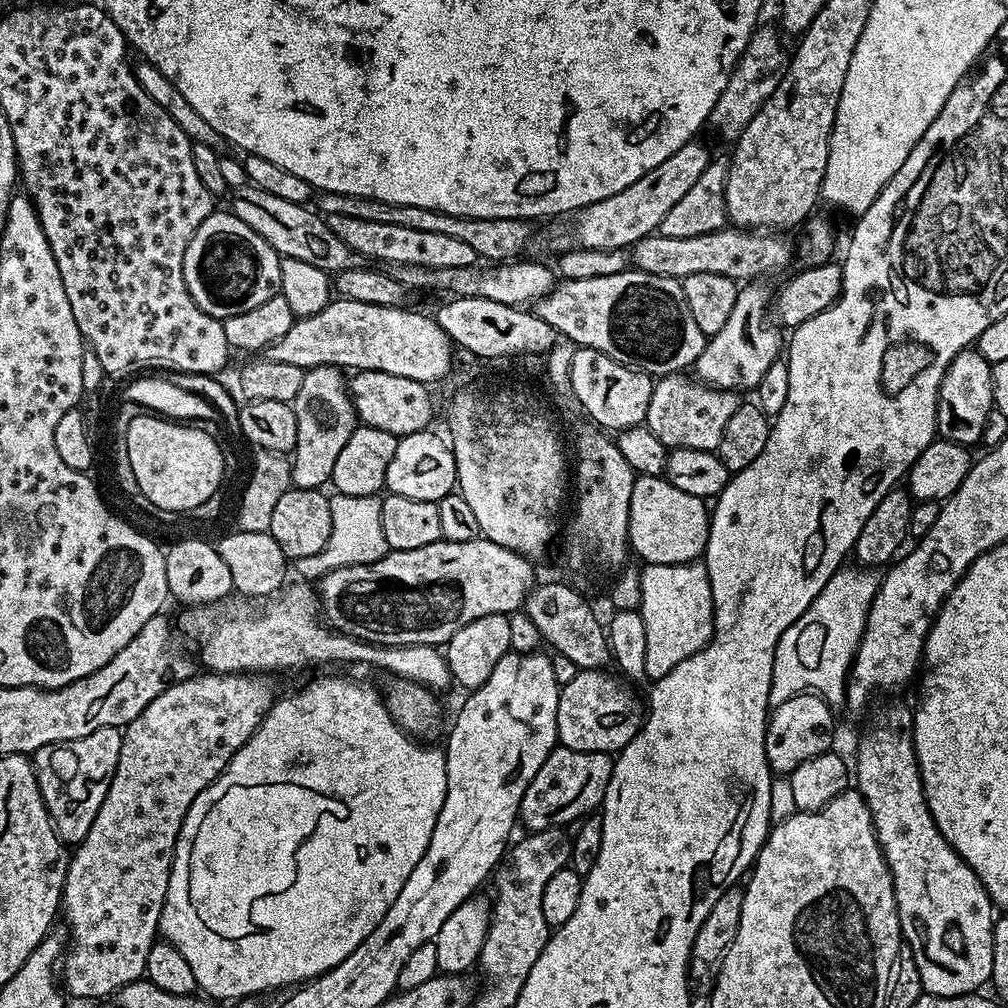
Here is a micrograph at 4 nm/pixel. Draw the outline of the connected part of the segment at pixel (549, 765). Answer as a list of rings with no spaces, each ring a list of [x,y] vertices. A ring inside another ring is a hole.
[[[557,746],[552,749],[546,762],[534,774],[534,782],[526,786],[526,794],[522,794],[520,814],[518,817],[521,825],[525,824],[528,832],[541,832],[547,828],[568,826],[568,823],[579,821],[581,818],[595,813],[604,803],[606,786],[610,786],[610,774],[612,773],[613,757],[606,752],[587,752],[586,750],[574,750]]]

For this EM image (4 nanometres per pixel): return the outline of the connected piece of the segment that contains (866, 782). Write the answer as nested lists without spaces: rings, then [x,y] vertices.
[[[884,704],[881,708],[873,707],[871,709],[872,717],[868,720],[868,725],[864,728],[864,733],[860,736],[860,745],[856,748],[856,764],[854,760],[854,788],[855,791],[862,794],[862,798],[866,802],[866,806],[872,815],[874,822],[874,830],[876,837],[880,843],[882,854],[886,858],[888,868],[892,871],[892,881],[894,882],[894,898],[896,899],[896,909],[898,910],[898,918],[900,919],[900,935],[903,943],[910,946],[910,950],[914,950],[914,962],[918,962],[918,975],[922,977],[922,986],[925,993],[929,996],[967,996],[976,994],[981,991],[983,984],[987,985],[992,978],[992,934],[994,931],[994,905],[992,899],[989,898],[988,892],[982,886],[982,882],[978,878],[978,874],[974,874],[974,870],[970,870],[970,866],[966,866],[966,862],[959,856],[950,846],[950,842],[946,842],[946,838],[942,838],[942,834],[938,830],[938,826],[934,822],[934,818],[928,809],[928,803],[924,797],[924,787],[922,786],[922,778],[920,777],[920,767],[918,766],[918,758],[916,757],[916,747],[914,746],[914,738],[912,737],[912,717],[914,715],[911,707],[907,708],[904,704]]]

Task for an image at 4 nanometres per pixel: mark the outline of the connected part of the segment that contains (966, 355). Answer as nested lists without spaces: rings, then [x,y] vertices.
[[[966,347],[950,362],[940,383],[940,397],[936,403],[936,431],[939,439],[965,446],[979,445],[987,415],[992,409],[992,365],[982,358],[975,347]]]

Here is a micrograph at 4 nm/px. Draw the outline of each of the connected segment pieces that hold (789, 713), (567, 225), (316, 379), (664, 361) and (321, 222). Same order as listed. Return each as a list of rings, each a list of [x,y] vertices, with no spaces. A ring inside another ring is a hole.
[[[799,692],[797,696],[786,698],[786,702],[775,705],[768,717],[766,730],[766,758],[768,766],[776,774],[791,774],[802,762],[810,758],[818,758],[818,754],[829,751],[833,747],[832,739],[836,736],[836,720],[832,717],[833,705],[828,704],[815,692]]]
[[[693,138],[682,150],[674,150],[666,162],[654,166],[638,182],[630,182],[626,190],[618,190],[618,194],[610,194],[610,198],[599,200],[585,208],[577,208],[575,212],[569,212],[555,217],[555,220],[541,234],[540,240],[548,252],[563,254],[572,251],[573,248],[585,248],[586,250],[625,250],[631,249],[642,238],[653,235],[659,229],[662,218],[681,198],[689,192],[702,178],[702,170],[710,162],[708,148],[699,144],[699,139]]]
[[[331,364],[307,369],[291,406],[294,418],[298,418],[296,447],[290,453],[291,483],[297,488],[323,489],[334,474],[334,461],[338,453],[342,451],[342,446],[346,446],[346,442],[350,442],[350,434],[358,427],[345,373]]]
[[[625,270],[602,278],[566,280],[535,301],[534,311],[563,339],[573,340],[573,345],[598,350],[653,378],[691,369],[706,343],[686,306],[683,283],[658,274]]]
[[[254,187],[231,189],[232,215],[242,218],[254,234],[266,238],[270,246],[281,258],[298,258],[298,262],[310,262],[310,266],[318,266],[318,270],[329,274],[339,274],[345,268],[363,268],[366,258],[362,254],[352,252],[334,230],[330,230],[327,219],[319,211],[303,204],[285,202],[274,194],[266,194],[266,190]]]

